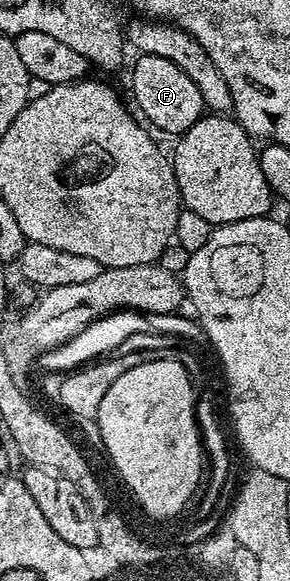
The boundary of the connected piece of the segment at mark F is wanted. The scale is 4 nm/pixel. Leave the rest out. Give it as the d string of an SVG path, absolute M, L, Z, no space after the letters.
M138 55L135 60L134 68L130 71L130 91L134 94L135 103L133 106L142 110L141 118L151 128L154 126L166 135L181 137L204 114L200 89L196 89L195 83L185 73L180 73L180 69L176 69L168 57Z

